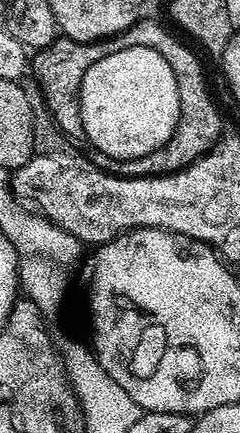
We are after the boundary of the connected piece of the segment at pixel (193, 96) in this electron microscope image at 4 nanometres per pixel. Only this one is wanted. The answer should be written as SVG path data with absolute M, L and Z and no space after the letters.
M138 17L123 32L114 38L100 38L98 42L80 42L59 36L51 44L40 47L31 58L31 77L46 97L68 97L73 90L81 88L83 76L87 76L87 68L95 64L95 60L103 60L103 56L111 56L111 52L119 52L128 46L151 48L171 64L171 72L175 72L175 80L179 88L179 120L175 132L155 152L147 152L147 156L138 158L106 158L96 159L97 167L108 174L121 174L125 178L154 178L164 174L174 174L185 170L193 162L198 162L212 151L218 142L222 141L221 114L209 95L209 86L205 83L205 70L197 59L196 49L188 50L182 39L168 25L156 22L153 18Z

